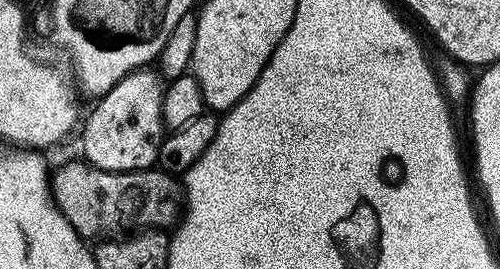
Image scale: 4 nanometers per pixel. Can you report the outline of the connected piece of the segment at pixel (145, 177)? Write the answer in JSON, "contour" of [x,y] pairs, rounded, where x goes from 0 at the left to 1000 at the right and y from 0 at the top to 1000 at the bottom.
{"contour":[[[154,591],[120,613],[110,639],[106,628],[104,725],[116,784],[128,796],[128,810],[136,810],[152,870],[166,892],[188,900],[198,885],[260,870],[270,855],[340,855],[358,829],[368,784],[368,699],[354,651],[322,636],[314,621],[294,625],[290,639],[218,639],[174,610],[170,591]]]}

